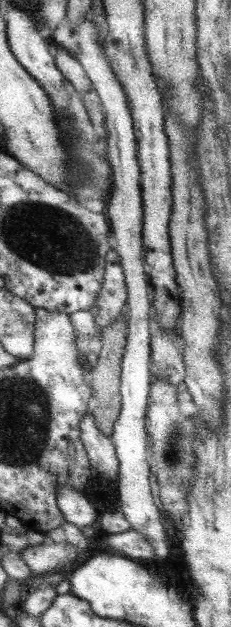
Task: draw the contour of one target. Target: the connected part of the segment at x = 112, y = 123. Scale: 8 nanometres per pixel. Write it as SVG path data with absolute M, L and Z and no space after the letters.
M81 19L79 23L67 23L63 22L60 26L58 26L51 34L48 35L48 38L50 38L50 42L52 43L53 47L62 48L67 53L69 53L69 56L73 57L73 59L77 60L79 62L79 66L83 69L83 72L85 73L85 76L87 76L90 79L92 89L97 93L98 98L100 99L101 103L101 109L103 114L103 121L104 121L104 130L107 131L107 139L106 139L106 161L110 165L110 168L112 169L111 173L111 181L112 181L112 189L107 201L107 216L105 212L106 220L109 221L109 229L110 233L109 236L112 240L111 247L115 250L115 253L120 257L121 267L123 270L123 279L125 279L125 285L127 288L127 297L126 297L126 305L125 305L125 313L128 315L128 326L126 331L126 344L124 347L124 352L122 355L122 362L120 365L120 412L117 414L116 420L114 421L113 427L112 427L112 434L108 437L111 440L111 443L114 445L114 450L116 453L116 458L118 459L118 468L117 468L117 485L115 489L117 490L117 497L119 499L119 511L121 511L121 515L125 517L125 519L128 521L129 528L134 529L135 531L138 531L139 533L142 533L141 535L145 535L145 539L149 541L149 545L153 547L153 555L155 559L158 559L159 561L162 561L164 559L167 559L169 551L168 551L168 545L166 543L166 534L163 532L163 528L161 527L161 519L162 514L159 514L158 511L158 504L156 502L154 489L152 488L152 478L150 475L150 468L149 468L149 461L148 456L150 452L150 444L149 444L149 437L148 433L146 432L146 408L147 405L147 398L150 397L150 388L151 388L151 381L153 380L153 376L151 373L149 373L149 357L150 357L150 332L151 332L151 311L153 311L152 307L152 300L154 299L154 291L146 277L146 270L145 270L145 263L143 261L142 256L142 201L141 201L141 188L140 188L140 169L138 166L138 161L136 158L136 141L134 137L134 132L132 129L132 117L130 116L126 95L124 94L123 88L121 87L121 84L119 81L117 81L117 78L115 75L113 75L113 71L111 70L109 61L106 59L106 56L104 55L102 46L98 42L97 39L95 39L95 29L93 29L93 25L91 25L90 21L87 21L87 19Z

